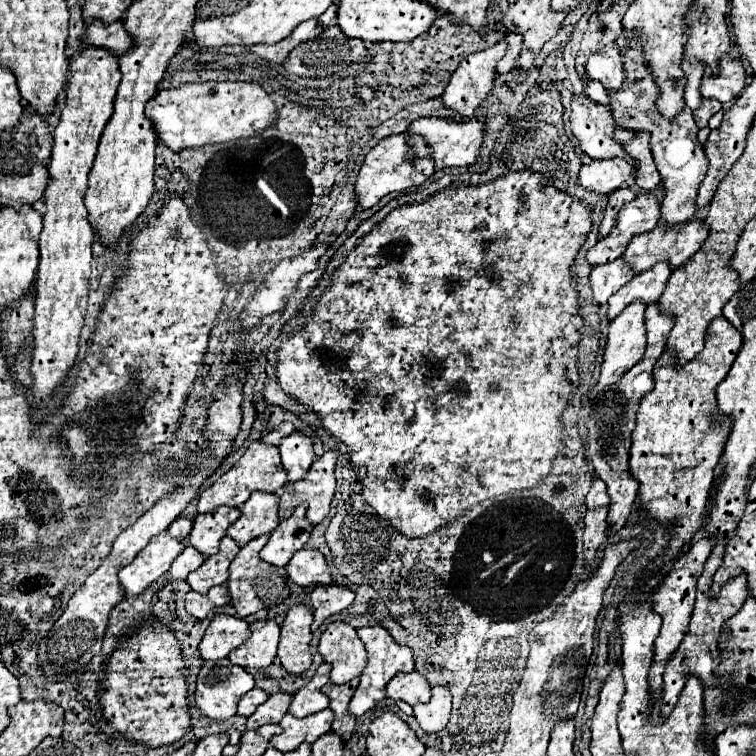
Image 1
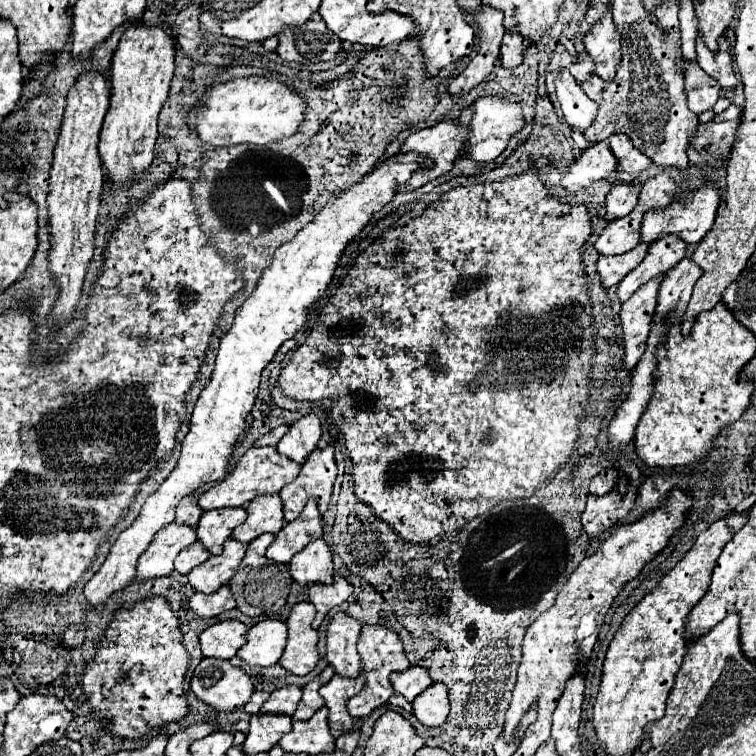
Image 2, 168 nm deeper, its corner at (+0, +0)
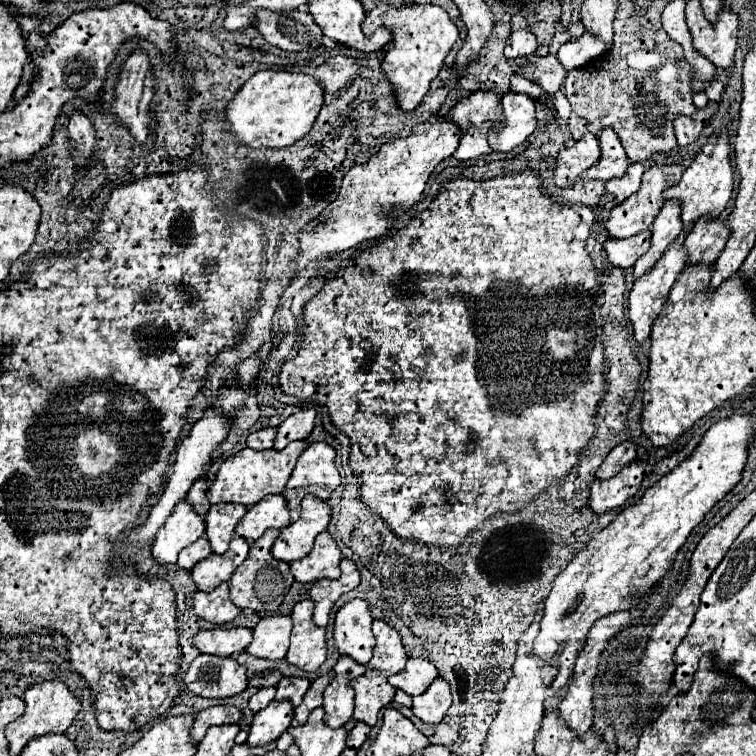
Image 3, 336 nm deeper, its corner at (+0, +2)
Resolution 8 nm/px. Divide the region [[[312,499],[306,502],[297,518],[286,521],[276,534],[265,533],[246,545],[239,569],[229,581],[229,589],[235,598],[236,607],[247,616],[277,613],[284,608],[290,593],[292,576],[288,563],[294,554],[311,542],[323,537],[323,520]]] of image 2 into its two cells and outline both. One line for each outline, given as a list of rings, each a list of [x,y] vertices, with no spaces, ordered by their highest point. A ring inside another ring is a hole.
[[[312,499],[306,502],[297,518],[286,521],[266,550],[267,558],[288,565],[294,554],[323,537],[323,520]]]
[[[265,533],[246,545],[239,569],[229,581],[229,589],[235,598],[236,607],[247,616],[277,613],[284,608],[290,593],[292,576],[288,565],[267,558],[267,547],[273,543],[274,534]]]

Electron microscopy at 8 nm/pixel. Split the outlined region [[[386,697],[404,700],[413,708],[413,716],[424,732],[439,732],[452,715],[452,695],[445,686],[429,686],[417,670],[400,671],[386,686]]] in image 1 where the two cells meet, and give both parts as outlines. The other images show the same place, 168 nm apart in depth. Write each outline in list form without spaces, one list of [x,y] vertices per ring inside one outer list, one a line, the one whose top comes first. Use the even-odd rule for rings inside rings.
[[[417,670],[400,671],[391,678],[386,686],[386,697],[392,700],[404,700],[407,704],[427,703],[431,699],[432,687],[428,680]]]
[[[433,686],[427,703],[412,706],[413,716],[424,732],[439,732],[447,726],[452,715],[452,695],[445,686]]]

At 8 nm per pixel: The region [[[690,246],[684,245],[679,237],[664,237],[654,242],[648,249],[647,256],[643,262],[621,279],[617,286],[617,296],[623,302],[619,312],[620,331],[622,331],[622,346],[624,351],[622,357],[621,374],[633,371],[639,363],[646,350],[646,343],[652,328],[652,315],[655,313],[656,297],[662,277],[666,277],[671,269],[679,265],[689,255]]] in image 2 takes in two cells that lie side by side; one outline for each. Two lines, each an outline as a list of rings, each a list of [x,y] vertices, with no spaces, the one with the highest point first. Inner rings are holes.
[[[664,237],[654,242],[643,262],[619,282],[617,286],[619,300],[627,302],[640,286],[647,285],[647,282],[654,278],[666,277],[671,269],[689,255],[689,252],[690,246],[684,245],[679,237]]]
[[[657,277],[647,282],[647,285],[640,286],[621,306],[620,331],[625,350],[620,367],[621,374],[633,371],[645,353],[661,281],[662,277]]]

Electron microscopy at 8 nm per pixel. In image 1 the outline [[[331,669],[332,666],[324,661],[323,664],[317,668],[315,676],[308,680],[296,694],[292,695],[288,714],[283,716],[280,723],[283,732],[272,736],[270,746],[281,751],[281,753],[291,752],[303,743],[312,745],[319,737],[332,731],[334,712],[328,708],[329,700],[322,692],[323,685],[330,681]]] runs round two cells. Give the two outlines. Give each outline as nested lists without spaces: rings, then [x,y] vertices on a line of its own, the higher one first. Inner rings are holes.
[[[325,661],[317,668],[315,676],[292,695],[288,714],[296,718],[305,718],[329,706],[329,700],[324,696],[322,687],[330,681],[331,669],[332,666]]]
[[[328,707],[305,718],[285,714],[280,723],[283,732],[272,736],[270,746],[285,753],[295,750],[303,743],[312,745],[319,737],[332,731],[333,719],[334,712]]]

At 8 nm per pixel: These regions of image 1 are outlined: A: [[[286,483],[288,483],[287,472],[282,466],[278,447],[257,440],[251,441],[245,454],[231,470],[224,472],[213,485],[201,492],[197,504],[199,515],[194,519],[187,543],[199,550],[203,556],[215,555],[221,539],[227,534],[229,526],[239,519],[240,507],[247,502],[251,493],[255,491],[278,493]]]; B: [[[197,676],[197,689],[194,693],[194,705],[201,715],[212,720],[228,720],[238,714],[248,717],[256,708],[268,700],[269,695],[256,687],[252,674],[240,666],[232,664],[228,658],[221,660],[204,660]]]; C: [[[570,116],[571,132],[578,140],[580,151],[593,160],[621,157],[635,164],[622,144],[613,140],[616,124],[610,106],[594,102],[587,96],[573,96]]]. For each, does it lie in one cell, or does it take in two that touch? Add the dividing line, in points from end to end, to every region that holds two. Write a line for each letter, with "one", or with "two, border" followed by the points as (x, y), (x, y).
A: two, border (239, 509), (229, 505), (217, 505), (213, 509), (199, 513)
B: two, border (255, 687), (251, 688), (239, 700), (236, 709), (238, 712)
C: one

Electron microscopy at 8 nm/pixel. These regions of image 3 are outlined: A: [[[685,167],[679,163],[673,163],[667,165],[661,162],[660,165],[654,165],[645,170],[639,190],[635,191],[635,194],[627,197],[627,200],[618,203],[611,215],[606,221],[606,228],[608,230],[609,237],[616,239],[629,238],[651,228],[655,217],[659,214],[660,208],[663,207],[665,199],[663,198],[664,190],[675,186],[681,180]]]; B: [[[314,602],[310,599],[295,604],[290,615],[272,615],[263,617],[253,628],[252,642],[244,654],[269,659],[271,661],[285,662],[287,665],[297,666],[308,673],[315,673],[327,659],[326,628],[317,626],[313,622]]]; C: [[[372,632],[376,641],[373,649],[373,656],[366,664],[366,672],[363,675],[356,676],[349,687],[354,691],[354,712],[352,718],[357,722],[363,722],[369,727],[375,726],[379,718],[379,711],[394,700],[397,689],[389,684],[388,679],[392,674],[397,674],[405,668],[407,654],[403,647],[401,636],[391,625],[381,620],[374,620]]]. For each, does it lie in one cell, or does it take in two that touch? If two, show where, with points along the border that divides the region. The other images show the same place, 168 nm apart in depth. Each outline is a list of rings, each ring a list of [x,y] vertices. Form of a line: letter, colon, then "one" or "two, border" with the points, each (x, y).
A: one
B: two, border (290, 615), (292, 628), (284, 661)
C: one

